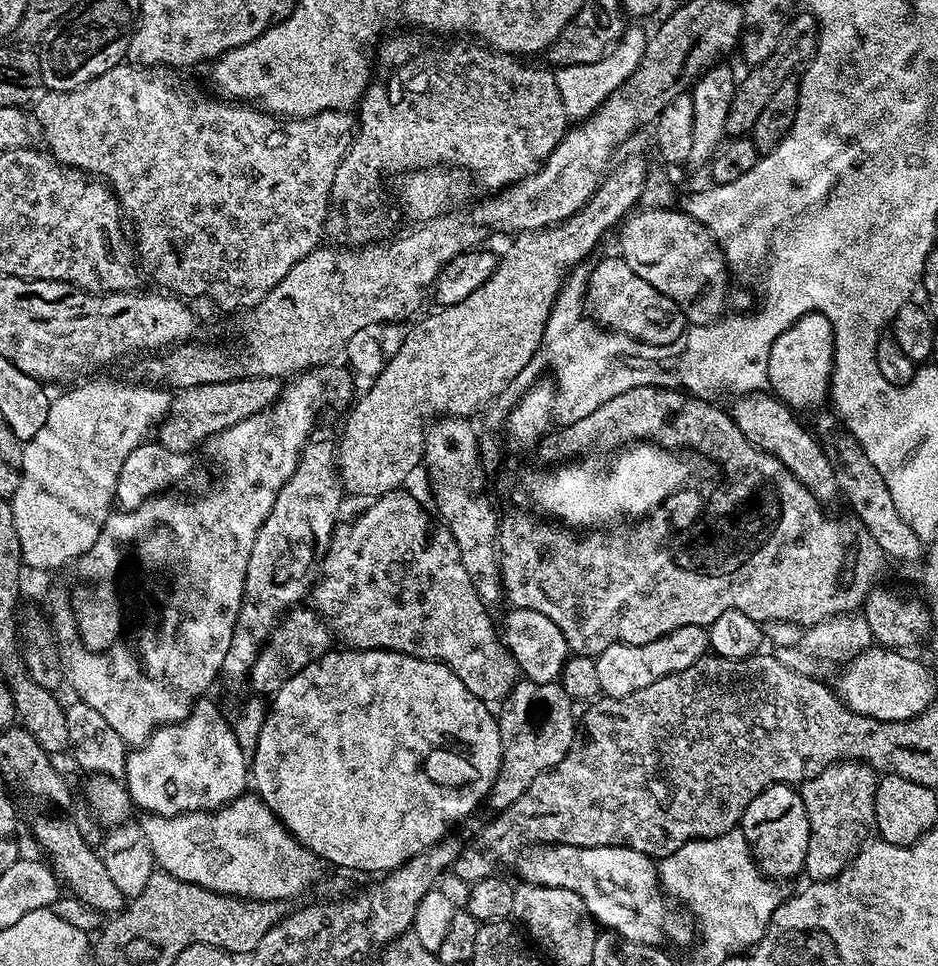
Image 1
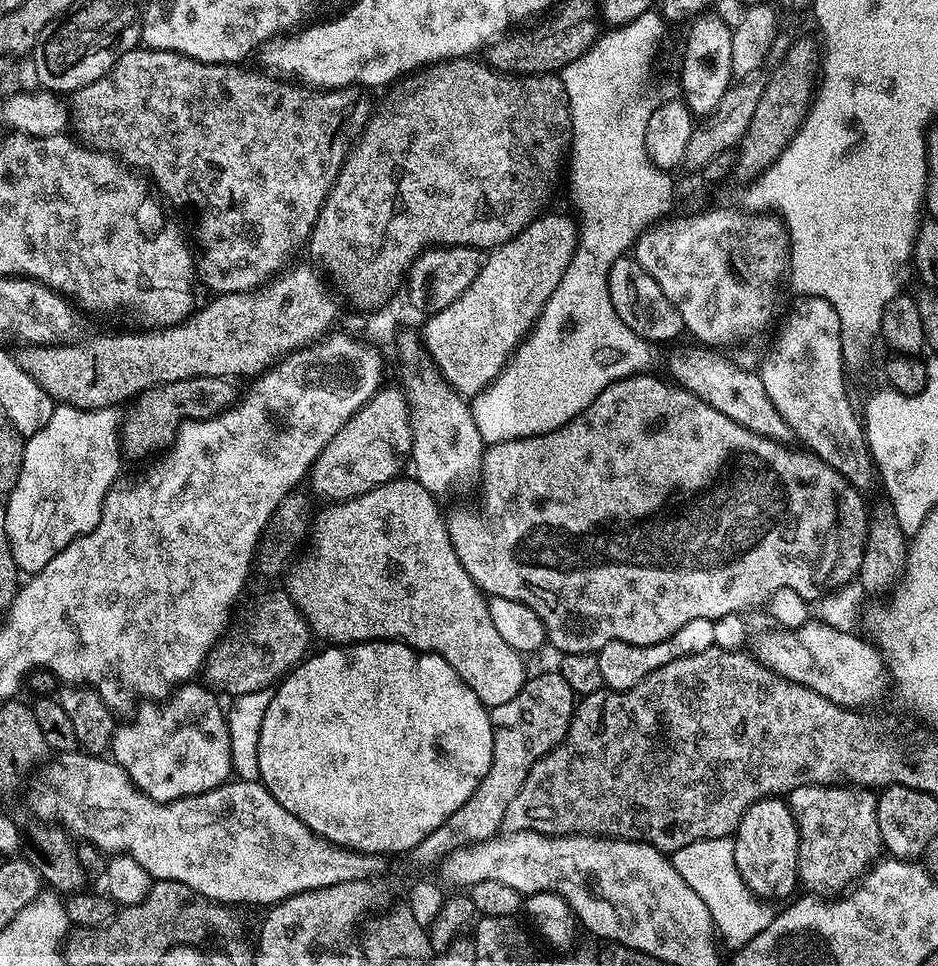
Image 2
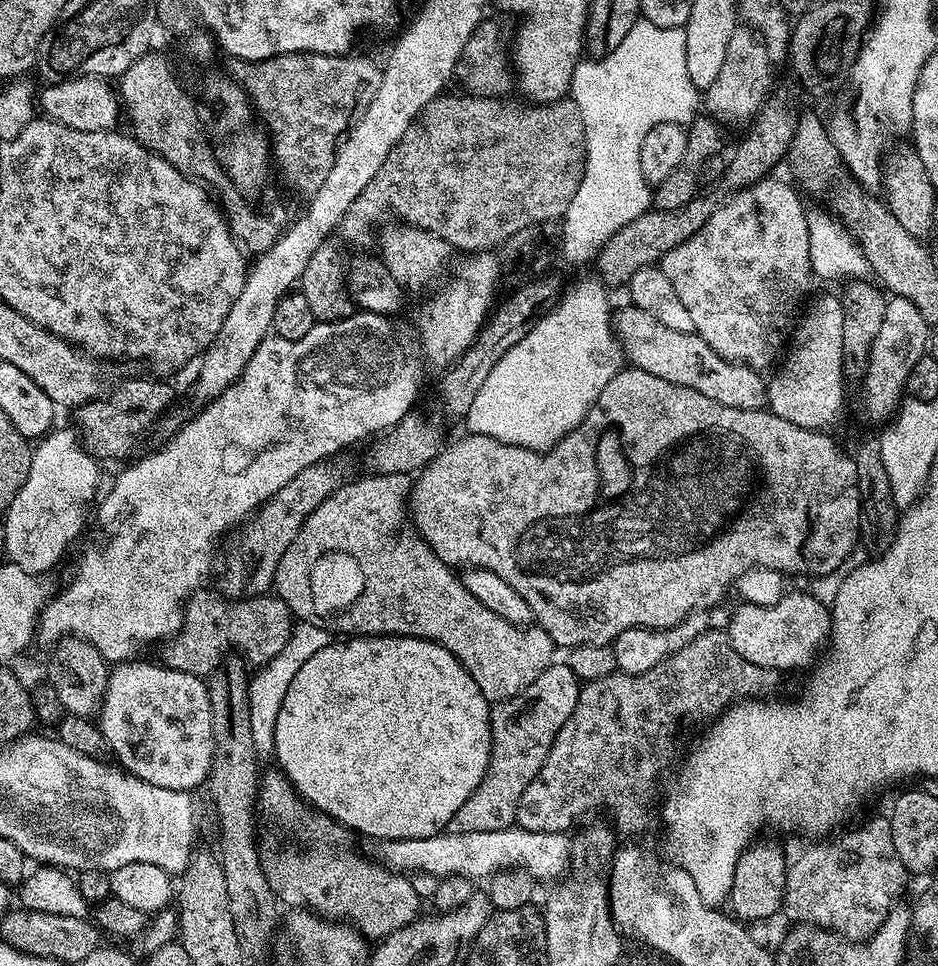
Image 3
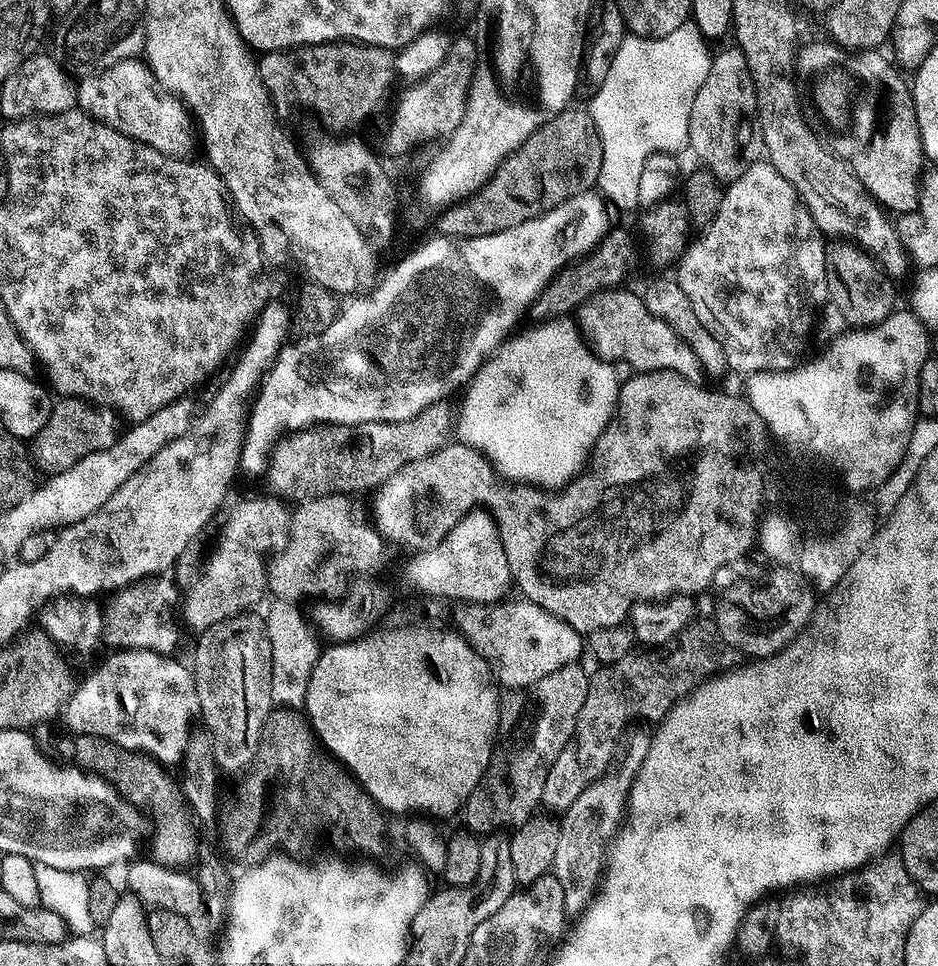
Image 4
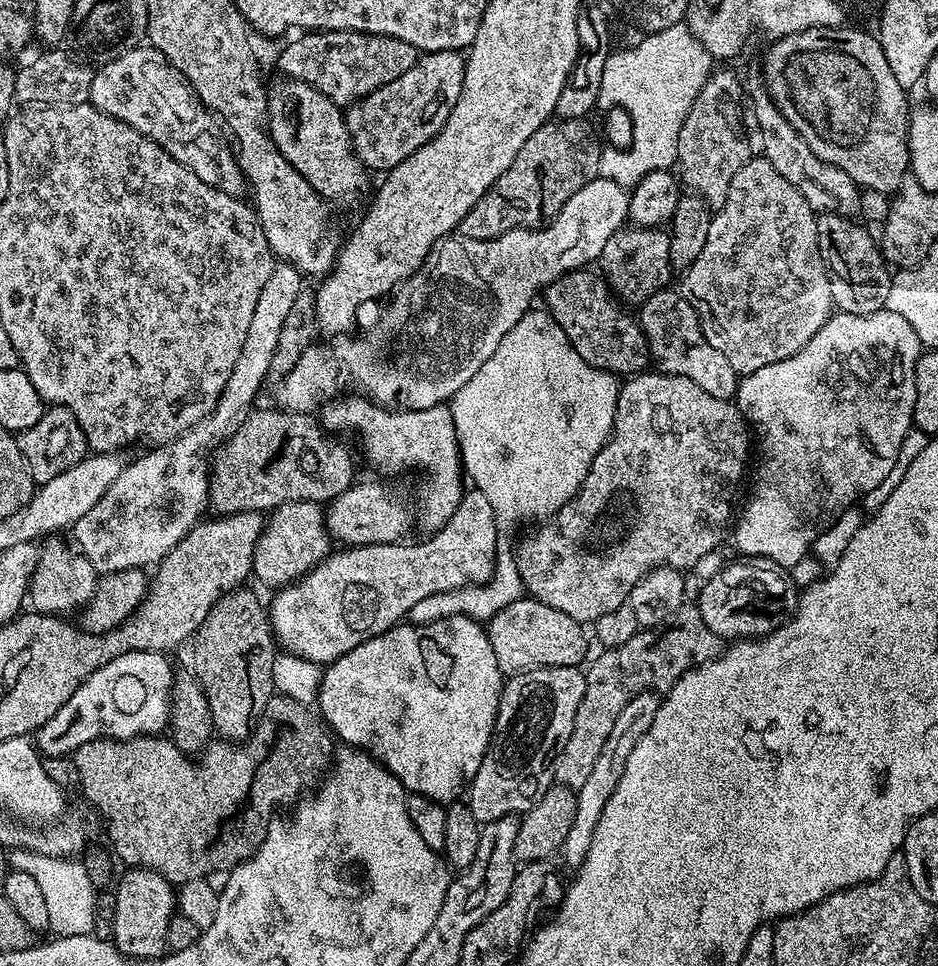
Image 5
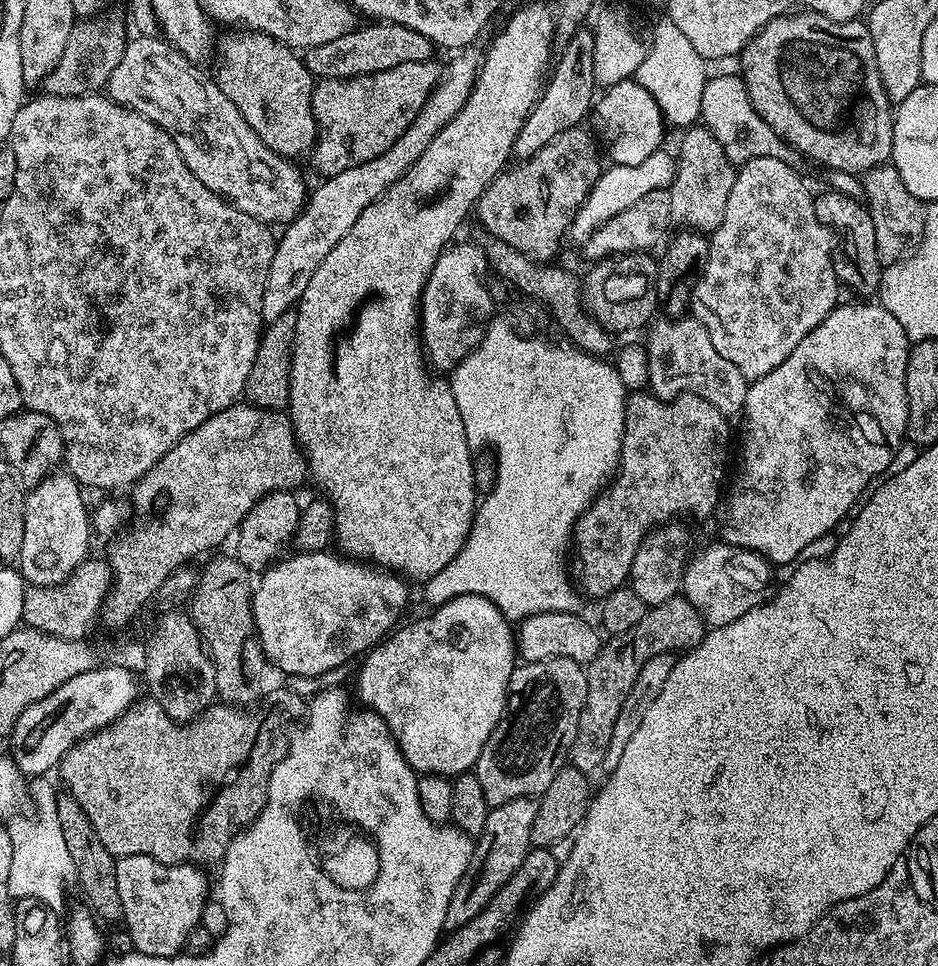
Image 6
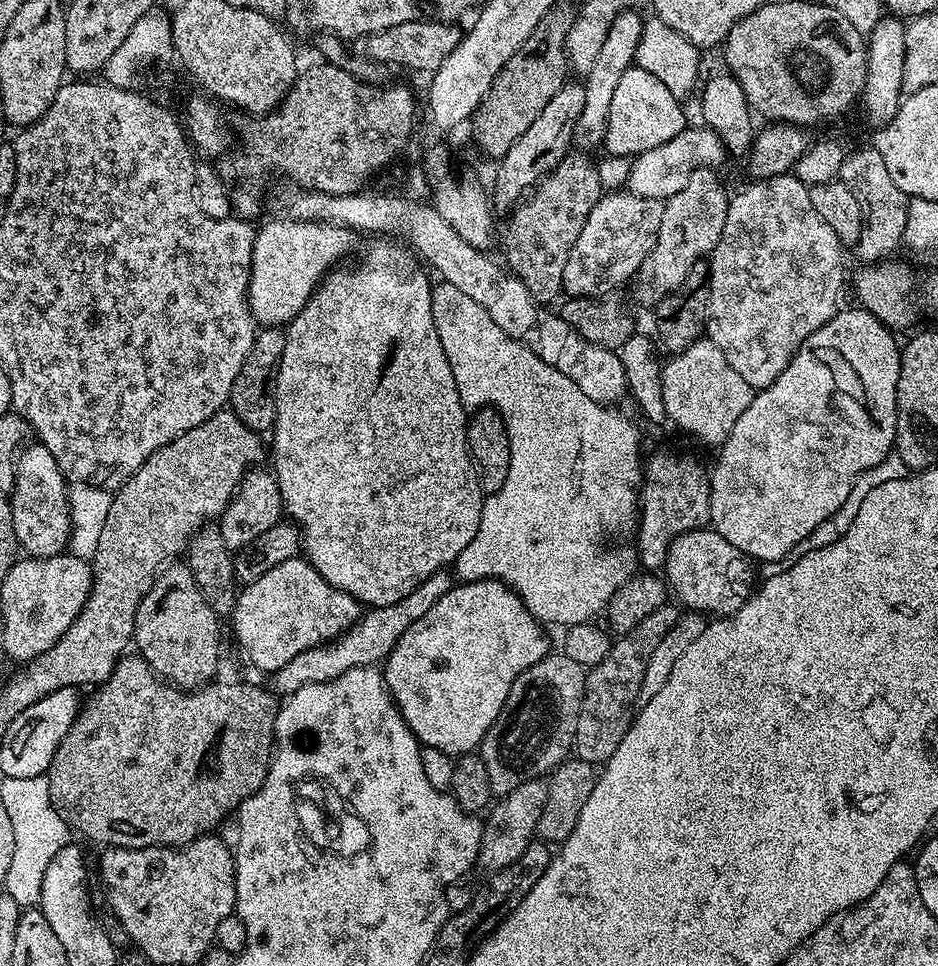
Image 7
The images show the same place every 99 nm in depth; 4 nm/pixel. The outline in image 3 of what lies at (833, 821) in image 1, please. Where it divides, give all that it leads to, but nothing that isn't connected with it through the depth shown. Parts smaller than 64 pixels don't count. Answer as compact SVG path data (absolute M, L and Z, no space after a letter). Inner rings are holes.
M887 815L876 816L865 822L861 828L848 832L837 844L828 842L804 842L808 844L783 845L784 865L786 865L786 890L784 891L783 915L800 924L811 924L827 928L838 936L853 942L869 940L897 903L896 895L904 888L906 873L894 850L892 822Z

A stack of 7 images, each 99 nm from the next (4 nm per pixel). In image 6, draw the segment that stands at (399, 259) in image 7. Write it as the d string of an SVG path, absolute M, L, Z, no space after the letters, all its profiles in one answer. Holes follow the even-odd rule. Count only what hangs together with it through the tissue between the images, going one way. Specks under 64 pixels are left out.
M532 4L529 8L520 8L508 21L504 24L504 32L500 32L496 36L496 41L488 48L488 57L483 57L482 63L479 65L476 73L476 81L472 84L472 97L462 106L462 110L458 114L454 114L454 118L450 118L447 128L440 131L440 135L432 139L432 144L426 148L426 154L422 154L422 158L416 163L416 167L409 170L408 175L404 176L399 184L387 188L383 196L370 205L366 210L362 210L362 214L358 218L358 222L354 226L350 226L350 231L347 232L346 238L342 238L342 242L338 242L338 246L334 246L334 250L330 250L330 254L326 258L322 258L322 262L312 271L312 280L306 282L306 290L302 297L302 302L295 305L294 311L296 313L296 347L294 349L294 366L289 370L288 377L290 378L290 398L288 399L287 413L294 418L294 427L296 430L296 439L302 442L302 447L306 453L306 459L310 465L310 476L314 481L320 480L320 488L323 495L326 497L329 504L334 506L336 513L336 530L334 533L335 543L340 543L339 551L343 555L361 562L367 562L369 565L391 570L401 577L407 578L409 581L417 580L423 582L430 579L434 574L438 574L438 570L442 566L446 566L449 560L455 558L456 554L464 549L464 542L466 537L470 534L472 529L472 522L474 519L474 500L472 504L472 496L474 497L474 485L472 483L472 470L474 467L474 450L468 445L468 441L464 438L464 427L462 426L462 418L456 415L456 399L454 394L450 391L447 383L439 384L433 373L426 367L426 353L423 343L418 342L418 305L420 299L424 294L424 282L428 279L428 275L432 273L432 266L434 257L438 256L441 250L449 247L450 239L448 240L448 232L452 232L456 228L456 224L460 224L464 220L464 215L467 212L471 213L474 208L474 202L479 201L483 193L487 192L488 185L496 179L498 170L505 167L504 159L509 159L512 156L512 143L516 141L516 135L520 132L521 123L527 119L528 113L531 112L533 106L536 105L538 99L538 90L543 89L546 83L546 71L544 72L544 64L551 65L554 60L554 52L552 56L552 40L554 41L554 12L551 7L543 8L540 4Z

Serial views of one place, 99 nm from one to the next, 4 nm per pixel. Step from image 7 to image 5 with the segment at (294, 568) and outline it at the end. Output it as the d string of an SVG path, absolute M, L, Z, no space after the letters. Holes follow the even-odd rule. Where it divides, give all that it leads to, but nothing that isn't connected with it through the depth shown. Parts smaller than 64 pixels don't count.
M473 487L471 490L465 491L458 503L456 503L456 513L440 528L437 529L429 538L421 544L408 544L409 542L397 542L394 544L366 544L363 546L348 546L344 552L333 551L322 563L314 566L300 580L288 584L286 587L279 589L275 593L276 596L270 603L270 619L272 622L272 634L276 637L279 647L285 653L301 656L314 664L327 666L335 662L338 658L342 658L342 654L350 654L350 650L354 650L354 646L358 646L362 642L366 642L370 638L374 638L378 634L382 634L386 630L395 628L407 617L408 611L418 602L422 602L422 598L430 598L437 596L440 592L453 592L455 588L467 588L469 584L484 584L492 576L496 570L496 554L498 545L496 545L496 532L498 533L498 525L496 515L494 514L494 506L490 506L490 498L486 498L486 494L482 490Z

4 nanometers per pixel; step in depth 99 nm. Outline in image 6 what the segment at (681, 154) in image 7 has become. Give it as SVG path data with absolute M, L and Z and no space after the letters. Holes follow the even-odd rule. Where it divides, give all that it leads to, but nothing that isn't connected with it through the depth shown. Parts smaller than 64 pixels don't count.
M667 150L656 151L644 162L638 166L622 166L612 164L605 167L596 184L592 188L590 194L586 198L586 202L578 210L578 214L574 218L570 229L571 239L577 242L588 240L594 230L598 230L602 224L622 214L626 210L630 210L630 206L634 206L634 202L638 202L641 198L646 198L646 194L650 194L650 190L662 190L663 188L671 189L676 179L677 157L672 156Z

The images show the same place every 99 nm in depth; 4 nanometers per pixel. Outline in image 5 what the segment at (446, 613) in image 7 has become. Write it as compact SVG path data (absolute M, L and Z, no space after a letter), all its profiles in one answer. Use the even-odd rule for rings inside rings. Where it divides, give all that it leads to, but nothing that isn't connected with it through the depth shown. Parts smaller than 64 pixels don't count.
M447 616L441 620L432 620L428 624L410 624L401 622L395 628L386 630L350 650L350 654L342 654L335 662L323 669L320 677L320 698L318 712L323 723L327 725L338 739L345 745L361 749L373 756L396 775L402 786L409 793L417 792L426 798L447 805L465 795L472 783L474 774L478 774L478 766L482 766L482 758L486 754L488 744L492 740L492 731L496 725L496 715L500 709L500 694L506 683L505 673L498 666L498 658L494 656L492 643L488 640L485 625L470 616Z

